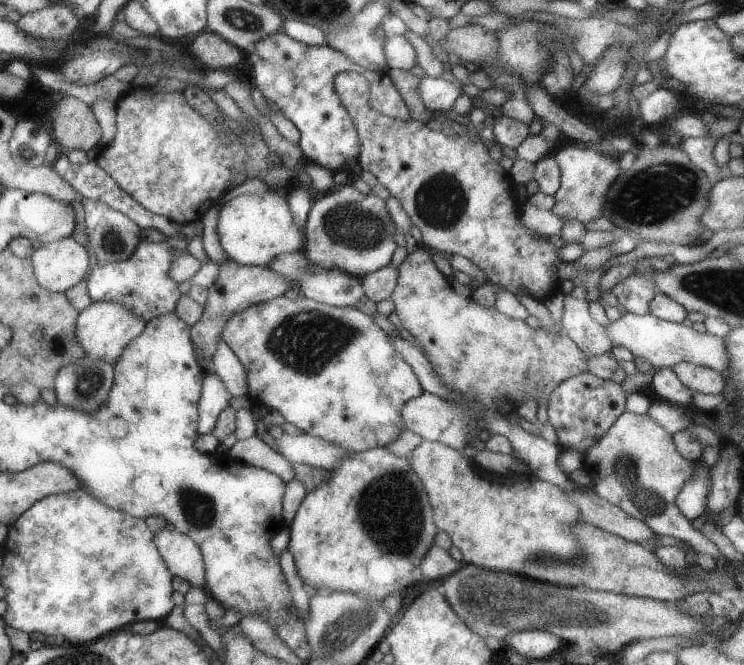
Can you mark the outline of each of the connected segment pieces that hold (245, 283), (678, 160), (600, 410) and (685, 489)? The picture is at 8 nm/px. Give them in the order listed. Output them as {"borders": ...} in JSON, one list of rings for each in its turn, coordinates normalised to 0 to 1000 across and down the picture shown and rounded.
{"borders":[[[[305,392],[294,400],[294,412],[289,424],[280,432],[273,469],[263,487],[255,490],[255,507],[261,523],[276,537],[289,532],[292,514],[297,510],[298,493],[305,480],[317,469],[324,469],[335,459],[355,456],[358,451],[380,444],[391,430],[391,421],[367,409],[362,402],[348,398],[323,398],[316,392]]],[[[899,215],[886,217],[886,221],[880,224],[863,218],[859,235],[855,235],[840,259],[831,260],[819,281],[809,313],[809,325],[829,340],[833,349],[844,349],[866,362],[894,364],[903,368],[934,368],[945,364],[945,361],[938,361],[941,352],[948,346],[941,325],[953,310],[956,281],[954,268],[929,244],[919,226],[905,221]]],[[[792,559],[753,574],[737,598],[734,618],[738,638],[750,659],[749,669],[781,683],[789,672],[802,668],[824,633],[840,618],[841,594],[833,577],[806,570]]],[[[937,693],[935,710],[918,726],[906,755],[923,782],[930,783],[946,771],[953,729],[952,705]]]]}

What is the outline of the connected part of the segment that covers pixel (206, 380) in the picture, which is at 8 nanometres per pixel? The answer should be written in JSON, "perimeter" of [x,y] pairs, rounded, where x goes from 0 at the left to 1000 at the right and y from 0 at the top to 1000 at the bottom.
{"perimeter":[[[284,559],[274,564],[266,602],[266,653],[284,650],[292,626],[302,612],[308,612],[308,598],[310,594],[292,562]]]}

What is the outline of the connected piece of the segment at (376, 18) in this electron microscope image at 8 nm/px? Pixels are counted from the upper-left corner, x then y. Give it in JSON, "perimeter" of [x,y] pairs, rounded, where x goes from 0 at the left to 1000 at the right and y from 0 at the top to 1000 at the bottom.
{"perimeter":[[[499,2],[488,15],[485,15],[485,18],[483,18],[473,35],[466,38],[466,42],[462,42],[452,53],[440,53],[440,68],[460,78],[464,84],[468,84],[474,95],[485,98],[493,105],[519,113],[524,102],[520,99],[517,90],[515,68],[522,53],[517,51],[515,45],[513,30],[515,26],[520,23],[526,23],[522,3]]]}

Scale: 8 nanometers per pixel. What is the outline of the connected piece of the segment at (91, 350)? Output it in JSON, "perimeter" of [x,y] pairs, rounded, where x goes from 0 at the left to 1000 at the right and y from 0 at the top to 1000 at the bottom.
{"perimeter":[[[124,454],[117,463],[105,469],[99,504],[102,516],[106,517],[114,534],[153,549],[167,520],[187,505],[195,489],[185,475],[163,459],[148,454]]]}

